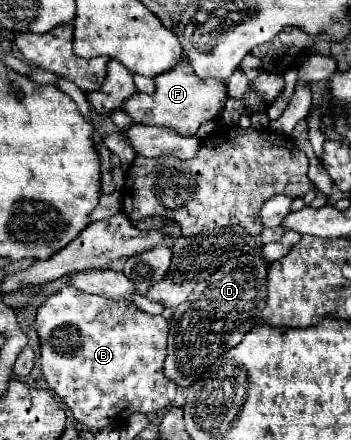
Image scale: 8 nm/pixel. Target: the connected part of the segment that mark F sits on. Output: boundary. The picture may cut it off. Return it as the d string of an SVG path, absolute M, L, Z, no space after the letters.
M181 59L171 71L155 77L155 93L135 93L127 99L123 111L127 111L135 123L161 125L179 131L181 135L195 135L197 129L223 113L227 99L227 85L221 79L197 79L187 59Z

